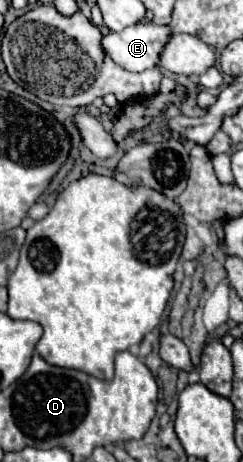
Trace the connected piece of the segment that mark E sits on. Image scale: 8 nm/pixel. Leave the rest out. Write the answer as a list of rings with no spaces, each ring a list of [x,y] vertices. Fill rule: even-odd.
[[[140,22],[136,26],[130,26],[122,32],[110,32],[104,36],[102,46],[104,52],[122,68],[130,70],[130,72],[142,72],[148,68],[154,68],[160,60],[160,52],[164,52],[164,44],[168,44],[172,36],[172,30],[168,26],[156,26],[152,22]]]

